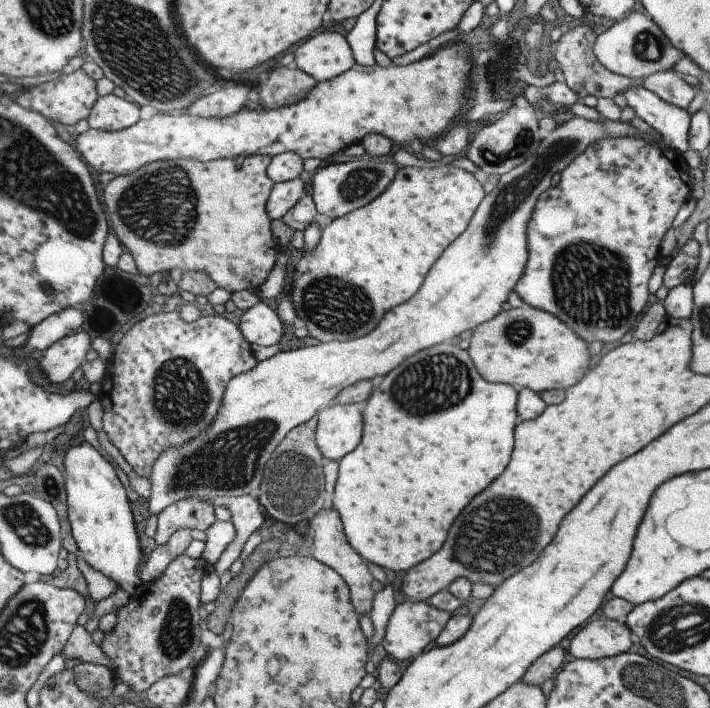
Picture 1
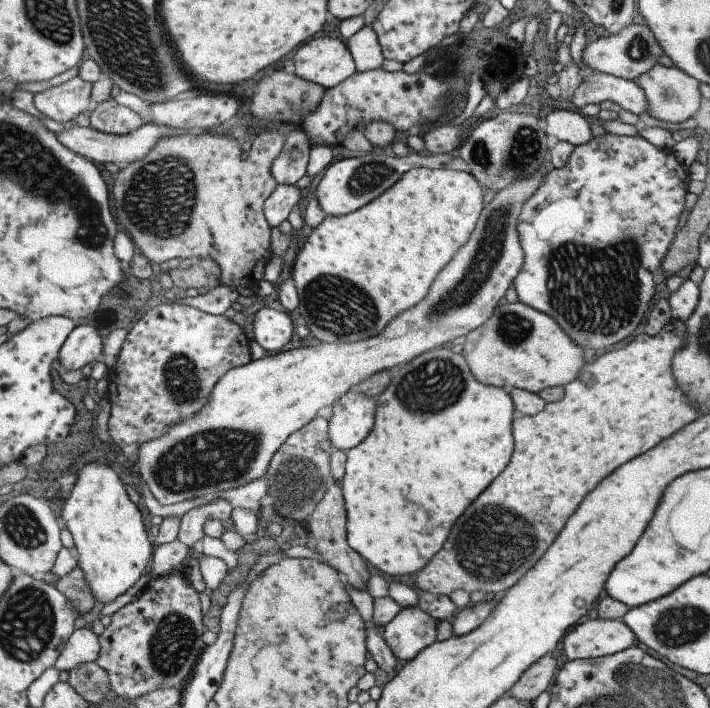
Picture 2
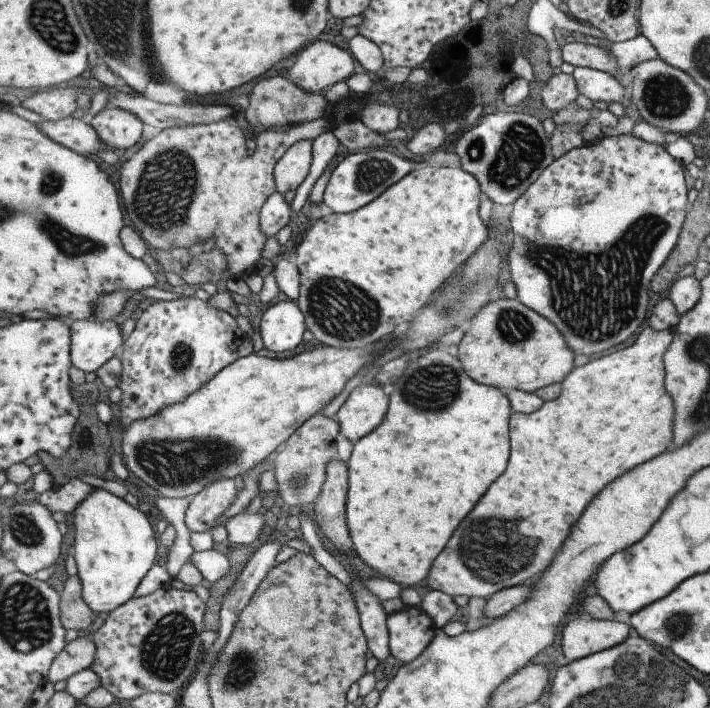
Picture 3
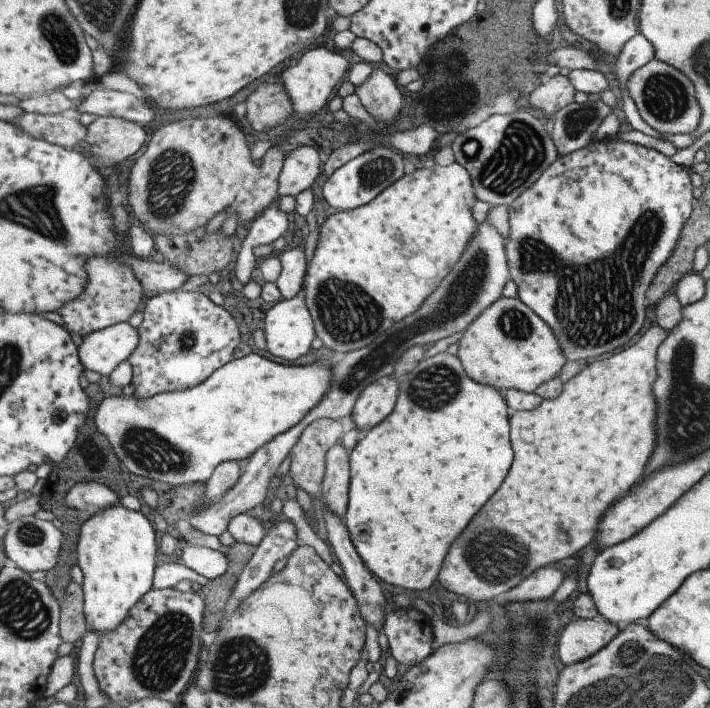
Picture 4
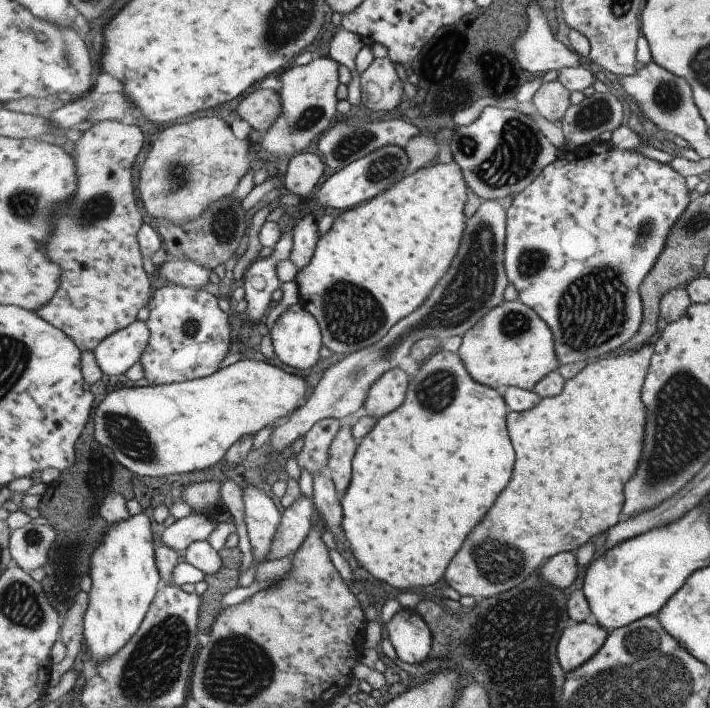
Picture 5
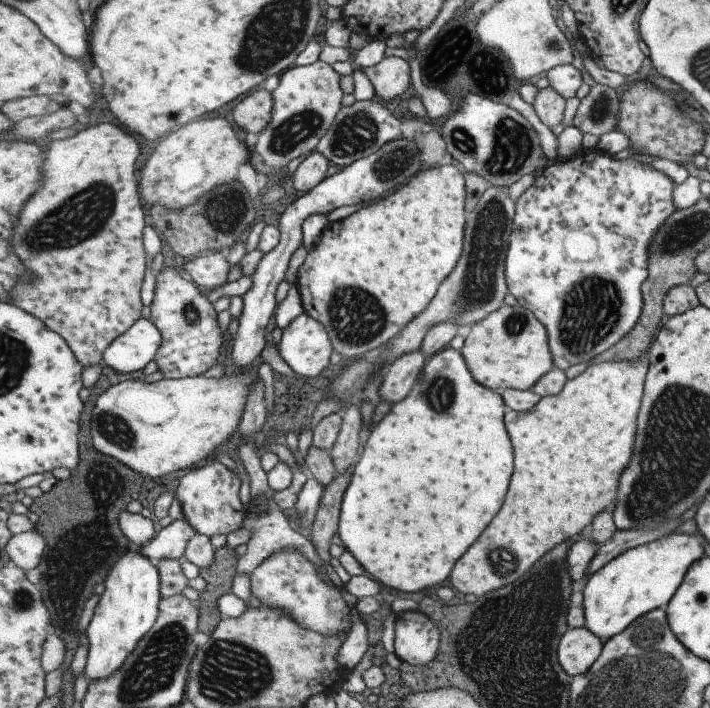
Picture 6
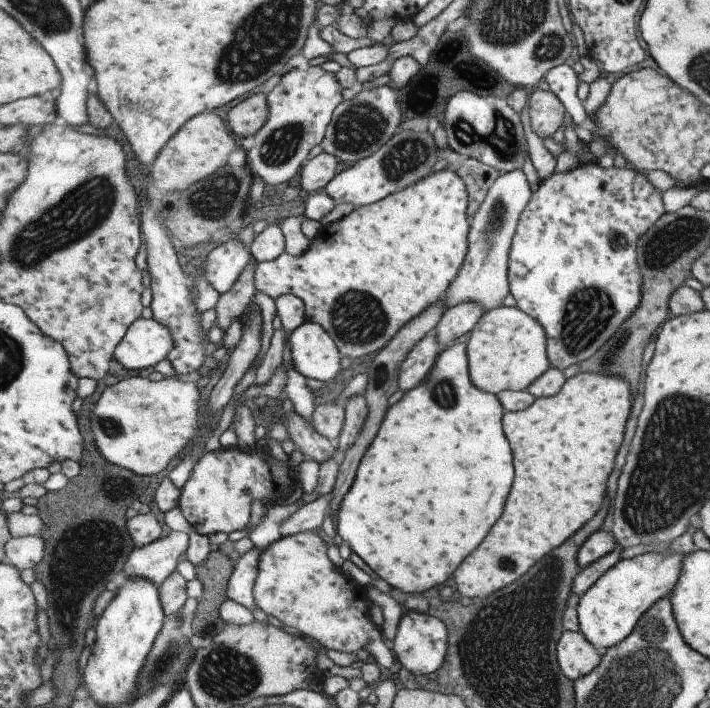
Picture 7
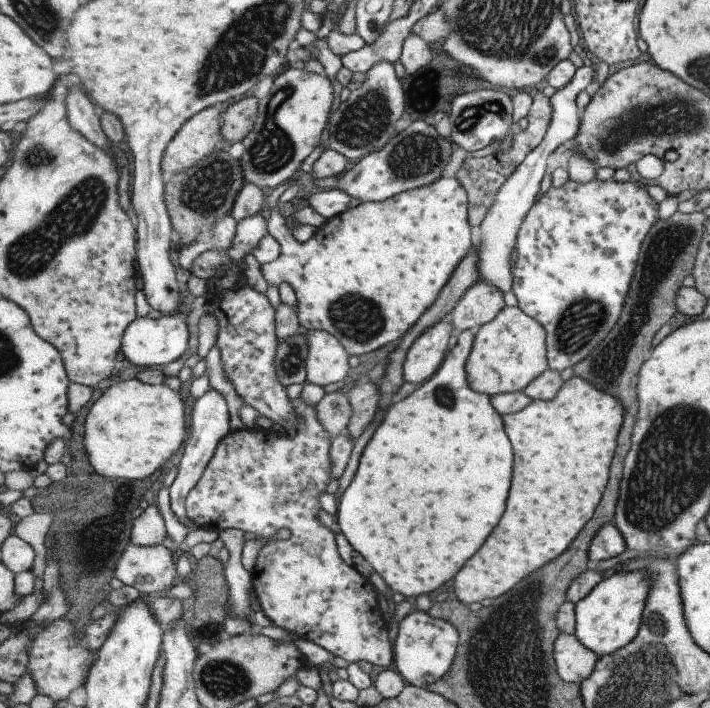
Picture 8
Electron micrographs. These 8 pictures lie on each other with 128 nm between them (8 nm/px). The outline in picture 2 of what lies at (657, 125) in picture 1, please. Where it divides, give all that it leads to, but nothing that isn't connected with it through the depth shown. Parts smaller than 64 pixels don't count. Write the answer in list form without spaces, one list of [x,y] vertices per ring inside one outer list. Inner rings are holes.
[[[591,70],[584,76],[572,102],[580,109],[603,101],[611,101],[635,115],[646,113],[647,102],[643,92],[633,81]]]

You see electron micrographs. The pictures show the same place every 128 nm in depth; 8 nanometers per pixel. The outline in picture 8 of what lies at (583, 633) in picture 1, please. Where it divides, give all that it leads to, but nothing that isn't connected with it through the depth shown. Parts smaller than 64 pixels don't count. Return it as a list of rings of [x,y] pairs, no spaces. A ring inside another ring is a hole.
[[[561,633],[554,645],[559,677],[565,683],[581,684],[595,673],[599,656],[579,643],[576,635]]]

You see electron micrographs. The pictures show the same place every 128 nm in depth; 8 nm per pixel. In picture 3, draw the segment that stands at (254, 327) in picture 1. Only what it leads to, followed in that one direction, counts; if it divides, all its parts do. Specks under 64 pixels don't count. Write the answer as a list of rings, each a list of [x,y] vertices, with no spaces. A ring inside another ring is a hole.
[[[283,300],[263,313],[259,333],[264,346],[279,354],[305,342],[307,319],[296,300]]]

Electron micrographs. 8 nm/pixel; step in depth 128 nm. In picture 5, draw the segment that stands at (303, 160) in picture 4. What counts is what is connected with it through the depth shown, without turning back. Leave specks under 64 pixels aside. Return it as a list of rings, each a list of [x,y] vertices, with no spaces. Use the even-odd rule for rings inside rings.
[[[301,152],[289,161],[282,184],[289,193],[293,192],[302,199],[311,199],[323,174],[325,164],[321,156],[315,152]]]

